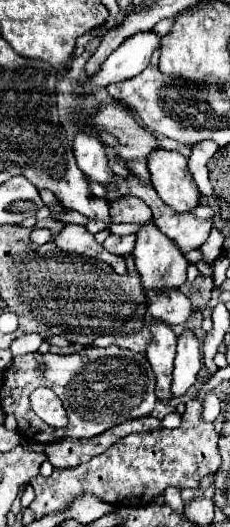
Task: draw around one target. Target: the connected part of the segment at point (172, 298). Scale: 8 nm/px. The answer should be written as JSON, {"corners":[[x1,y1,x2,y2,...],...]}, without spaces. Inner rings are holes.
{"corners":[[163,290,165,294,151,294,149,316,165,324,183,324,191,316,191,300,179,290]]}

